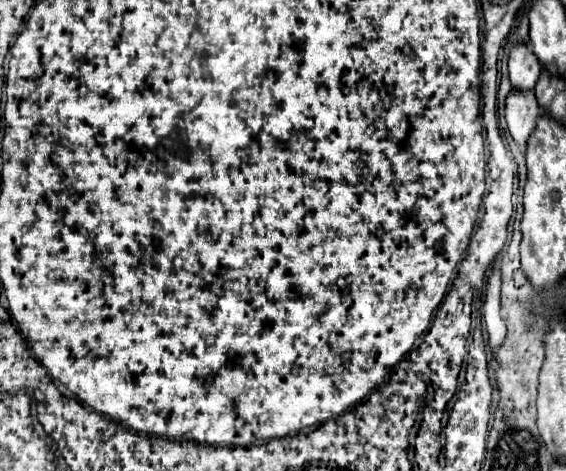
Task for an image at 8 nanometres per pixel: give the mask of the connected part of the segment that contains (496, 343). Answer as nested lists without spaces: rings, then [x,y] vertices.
[[[497,269],[487,277],[485,289],[487,289],[487,297],[485,297],[485,305],[483,305],[483,317],[485,317],[485,325],[487,325],[487,333],[489,333],[489,349],[491,349],[491,353],[495,353],[503,345],[503,339],[507,335],[507,327],[505,327],[505,321],[499,311],[501,277],[499,277]]]

